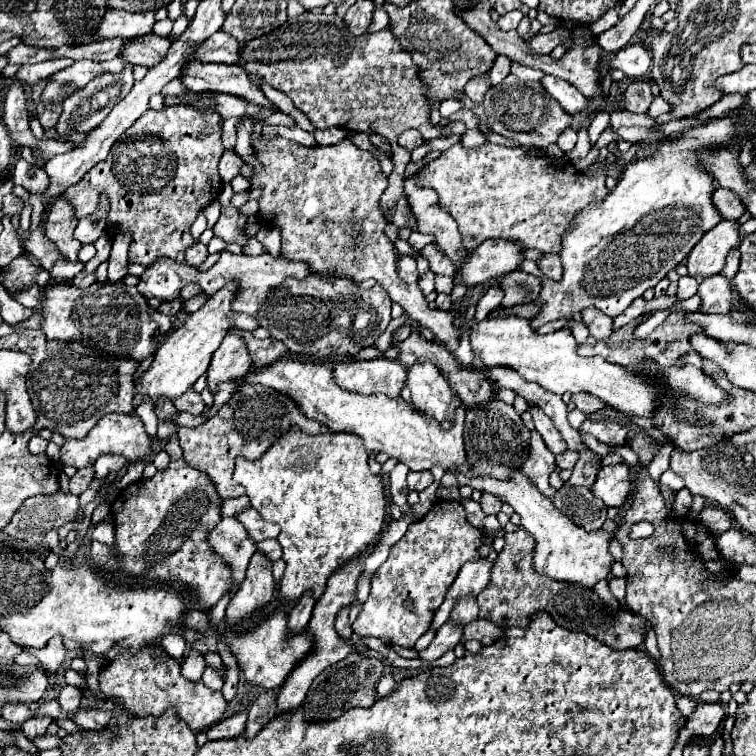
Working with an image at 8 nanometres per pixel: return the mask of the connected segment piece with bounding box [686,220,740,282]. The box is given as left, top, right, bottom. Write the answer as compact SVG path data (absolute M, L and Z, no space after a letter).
M722 220L718 226L714 226L710 232L706 232L706 236L702 236L702 240L698 242L700 248L700 264L696 264L696 260L688 256L686 266L692 278L696 278L698 282L702 282L708 276L720 274L724 268L724 260L726 254L736 248L740 244L740 222L736 220Z

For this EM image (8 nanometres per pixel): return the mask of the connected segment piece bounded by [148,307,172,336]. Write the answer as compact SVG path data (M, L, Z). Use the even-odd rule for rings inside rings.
M150 308L148 309L150 317L157 322L159 326L160 333L162 335L167 335L172 329L171 317L165 314L161 314L157 309Z

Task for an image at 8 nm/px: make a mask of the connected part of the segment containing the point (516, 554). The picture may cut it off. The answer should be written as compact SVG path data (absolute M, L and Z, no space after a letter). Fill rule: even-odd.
M518 528L512 534L506 534L504 540L506 540L506 546L496 558L496 564L492 568L492 580L478 594L480 618L486 618L502 628L510 628L510 626L528 628L530 618L534 614L546 612L562 628L572 630L572 632L582 630L588 636L598 638L600 642L604 642L610 648L626 650L626 648L638 648L642 644L642 640L646 636L646 620L644 618L640 618L638 614L628 612L624 608L610 608L590 588L540 576L534 570L534 562L532 562L536 540L530 534L526 534L524 528Z

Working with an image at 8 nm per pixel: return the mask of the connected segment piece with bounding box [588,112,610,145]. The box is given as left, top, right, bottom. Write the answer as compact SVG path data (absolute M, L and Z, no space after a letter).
M598 112L591 122L588 130L591 145L594 145L601 133L608 127L610 123L610 115L608 112Z

